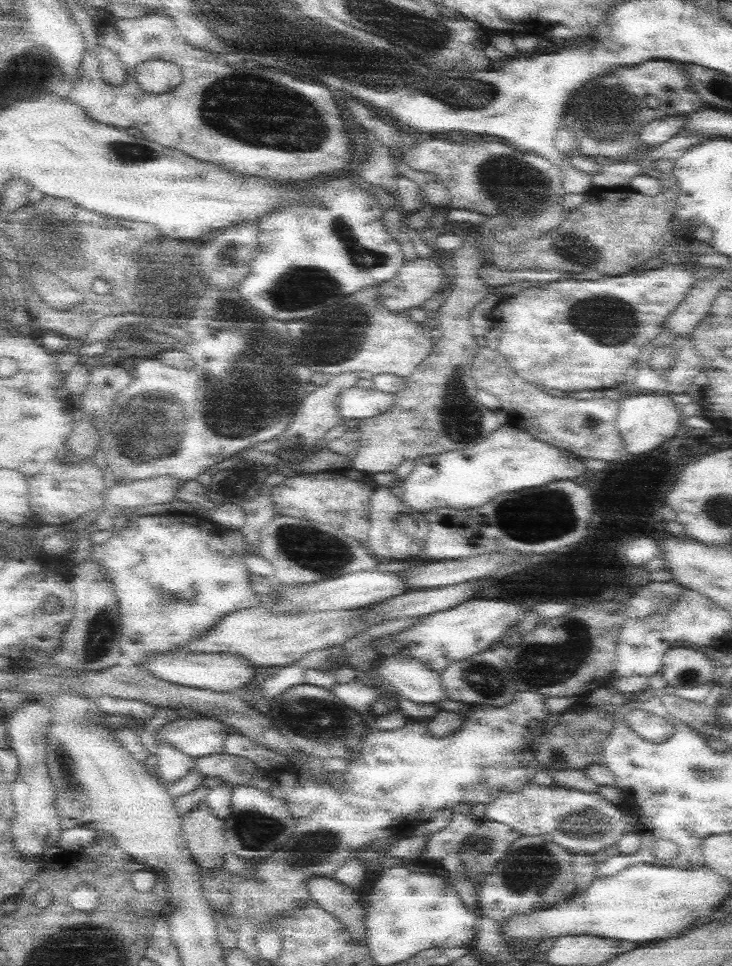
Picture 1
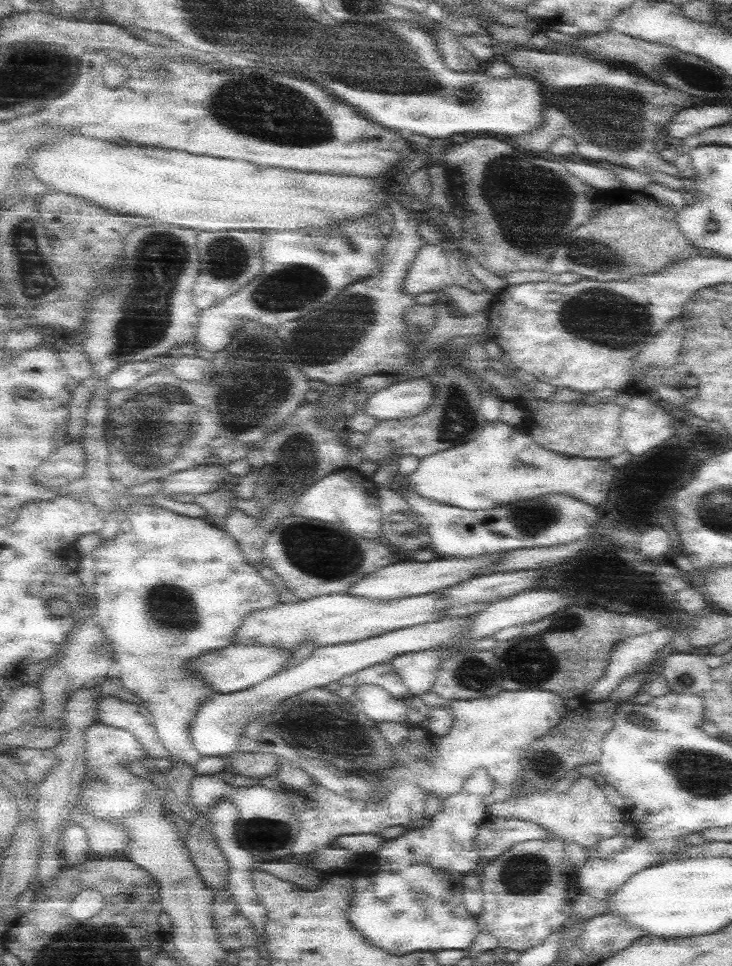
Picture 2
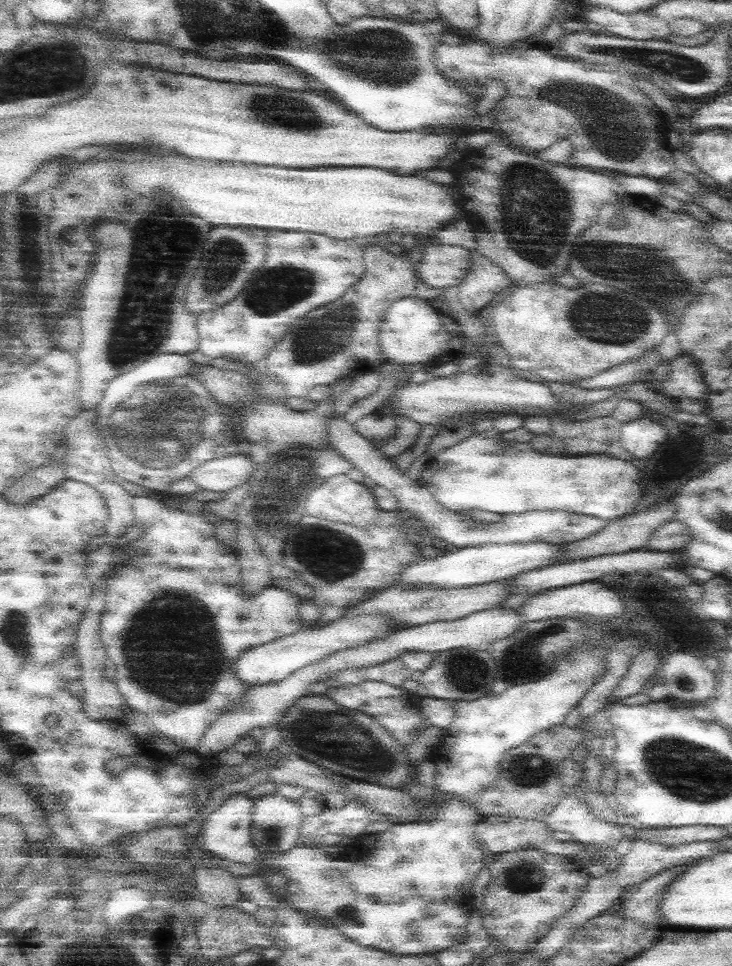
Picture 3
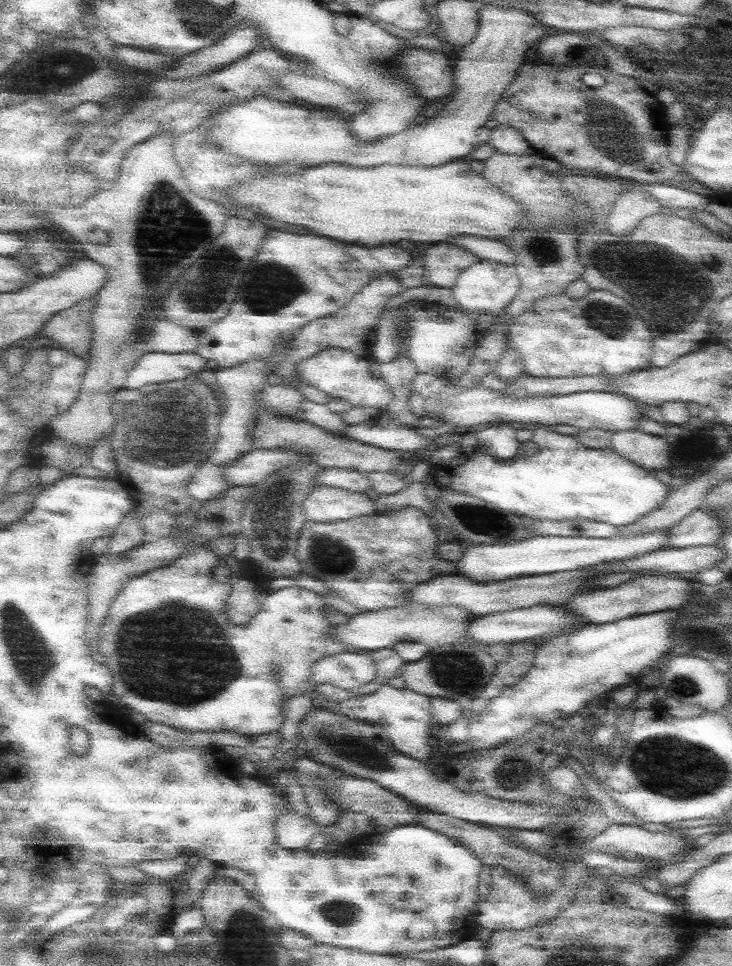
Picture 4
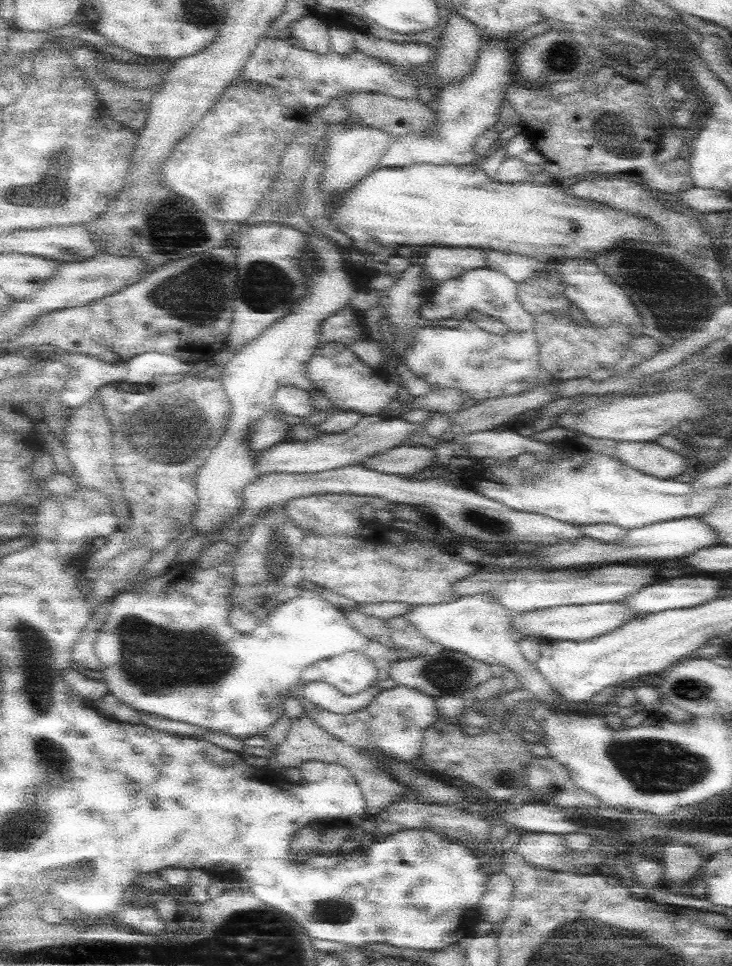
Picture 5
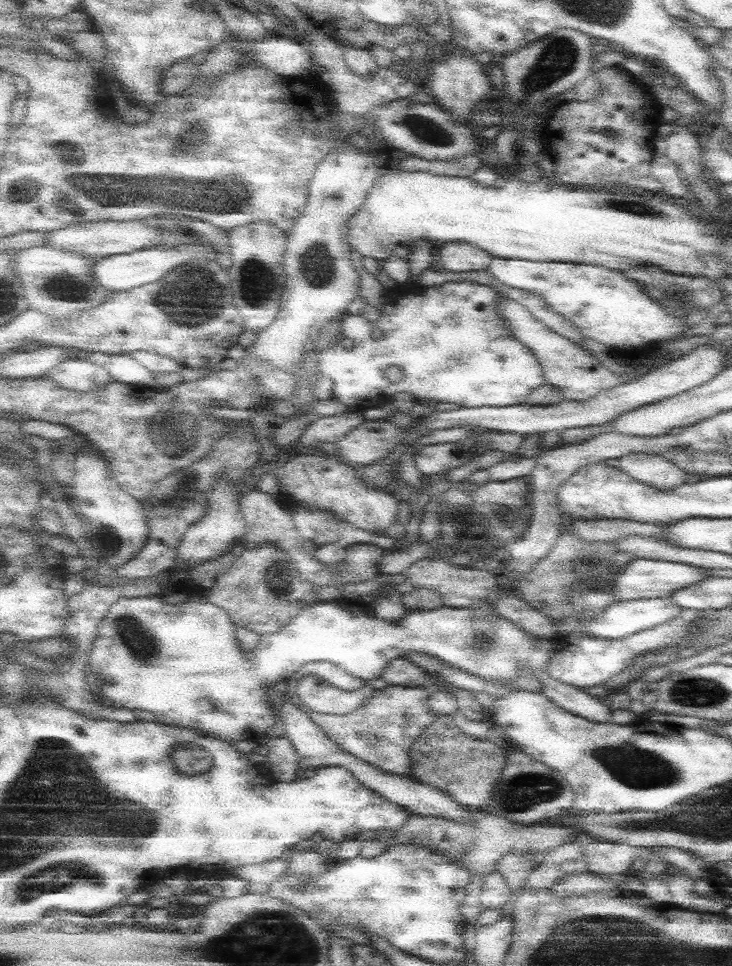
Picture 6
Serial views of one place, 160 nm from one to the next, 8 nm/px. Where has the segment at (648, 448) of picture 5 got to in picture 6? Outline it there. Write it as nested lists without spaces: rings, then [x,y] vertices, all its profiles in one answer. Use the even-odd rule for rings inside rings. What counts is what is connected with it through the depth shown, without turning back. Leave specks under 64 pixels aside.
[[[626,454],[614,464],[636,482],[653,486],[657,490],[675,489],[690,480],[688,474],[669,456],[662,454]]]

